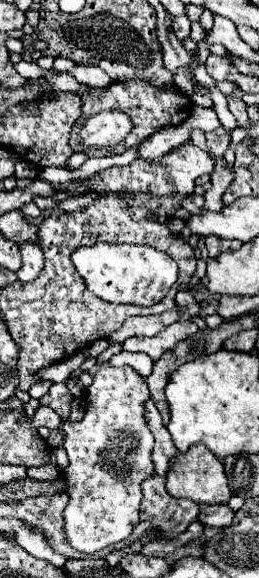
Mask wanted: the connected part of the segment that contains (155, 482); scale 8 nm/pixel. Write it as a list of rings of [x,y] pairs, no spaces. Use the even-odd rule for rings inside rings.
[[[150,477],[146,479],[146,483],[142,483],[142,493],[144,493],[144,499],[142,499],[142,507],[140,507],[140,523],[138,527],[132,531],[132,535],[128,539],[124,539],[126,547],[134,541],[142,541],[144,545],[150,543],[150,529],[158,529],[160,531],[160,539],[168,539],[168,537],[174,537],[174,535],[180,535],[186,531],[186,527],[196,521],[198,513],[200,513],[200,505],[190,501],[190,499],[174,499],[166,487],[164,487],[164,477]]]

